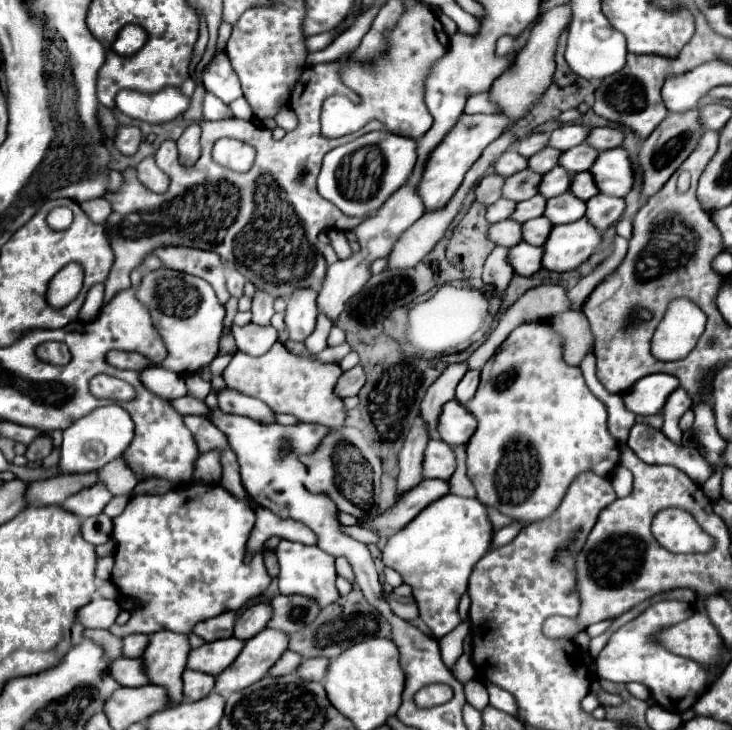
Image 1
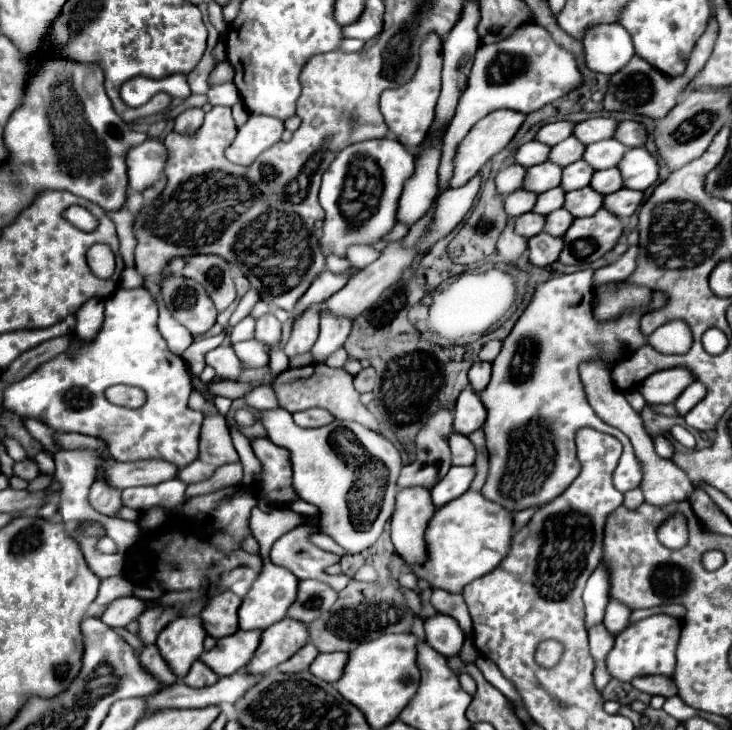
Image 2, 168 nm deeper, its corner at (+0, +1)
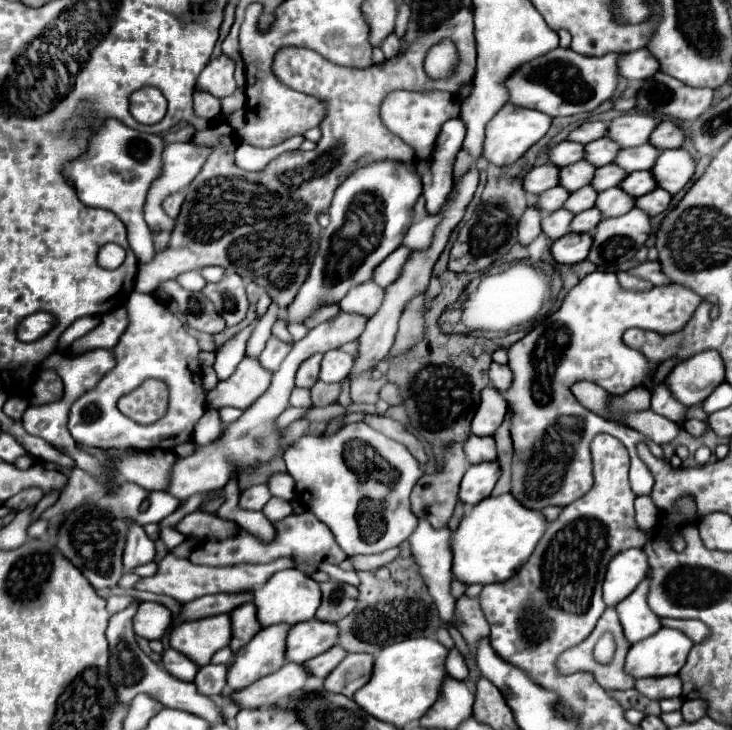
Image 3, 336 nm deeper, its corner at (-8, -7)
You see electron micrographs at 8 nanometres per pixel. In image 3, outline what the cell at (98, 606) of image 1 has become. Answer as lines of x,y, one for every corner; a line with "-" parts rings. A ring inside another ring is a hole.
142,602
132,620
132,628
136,636
154,640
154,638
162,638
162,634
170,628
170,620
172,620
172,612
166,606
158,602

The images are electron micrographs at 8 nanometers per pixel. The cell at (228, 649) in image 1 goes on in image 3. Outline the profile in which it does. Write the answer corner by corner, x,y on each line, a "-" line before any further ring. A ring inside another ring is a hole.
288,624
262,628
244,648
240,648
228,666
228,688
242,690
284,666
284,640
288,628

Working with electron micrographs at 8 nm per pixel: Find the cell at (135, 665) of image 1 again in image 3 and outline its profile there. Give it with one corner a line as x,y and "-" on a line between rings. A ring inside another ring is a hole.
172,648
162,652
162,666
168,670
168,674
172,674
174,678
184,680
184,682
192,682
198,672
198,666
194,662
190,662
184,654
180,654

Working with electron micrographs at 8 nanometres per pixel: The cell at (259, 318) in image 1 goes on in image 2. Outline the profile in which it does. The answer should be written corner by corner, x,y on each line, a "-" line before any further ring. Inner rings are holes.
266,314
256,320
256,336
254,338
266,346
274,346
280,340
280,328
282,328
282,324
272,314

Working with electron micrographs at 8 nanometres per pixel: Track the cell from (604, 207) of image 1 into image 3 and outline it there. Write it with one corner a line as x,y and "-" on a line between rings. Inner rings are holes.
656,188
656,190
636,198
634,202
636,202
636,208
642,208
648,216
656,216
656,214
660,214
660,212
664,212
668,208
670,198
672,196
668,192
664,192
662,188

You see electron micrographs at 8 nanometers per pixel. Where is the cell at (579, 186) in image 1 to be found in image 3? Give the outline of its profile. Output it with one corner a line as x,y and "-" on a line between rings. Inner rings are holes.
632,172
632,174
624,176
624,180
620,182
620,188
626,194
638,198
638,196
644,196
650,190
654,190
656,188
656,182
654,182
654,178
652,178
650,172

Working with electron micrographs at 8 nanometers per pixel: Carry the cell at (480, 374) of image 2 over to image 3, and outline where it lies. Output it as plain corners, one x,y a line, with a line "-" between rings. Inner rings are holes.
490,364
490,386
496,388
498,392
506,392
508,390
508,384
512,382
512,372
508,366
500,366
500,364

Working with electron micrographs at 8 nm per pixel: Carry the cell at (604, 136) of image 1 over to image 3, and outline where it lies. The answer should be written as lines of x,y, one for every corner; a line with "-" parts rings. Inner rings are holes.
660,122
654,132
650,134
648,142
654,146
654,148
660,148
660,150
668,150
668,148
678,148
684,140
684,134
682,130
678,130
672,122

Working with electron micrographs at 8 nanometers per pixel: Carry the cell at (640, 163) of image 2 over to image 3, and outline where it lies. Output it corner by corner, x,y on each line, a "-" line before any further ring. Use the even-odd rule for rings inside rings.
662,150
652,166
656,184
670,194
680,192
694,174
694,162
684,150

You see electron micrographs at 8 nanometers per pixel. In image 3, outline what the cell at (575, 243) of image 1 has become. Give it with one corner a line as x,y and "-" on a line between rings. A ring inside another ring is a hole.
632,208
618,218
606,218
596,226
586,260
600,268
620,266
634,258
644,246
648,234
650,218
640,208

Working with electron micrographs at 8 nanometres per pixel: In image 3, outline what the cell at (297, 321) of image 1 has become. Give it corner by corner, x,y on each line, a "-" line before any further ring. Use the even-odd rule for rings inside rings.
314,354
308,360
304,360
304,364
300,364
300,368
296,372
296,386
312,388
318,382
320,360
322,360
322,354

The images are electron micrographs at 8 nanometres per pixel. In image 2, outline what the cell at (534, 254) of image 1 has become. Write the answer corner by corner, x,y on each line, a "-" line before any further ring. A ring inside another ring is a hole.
540,232
528,240
528,258
534,266
550,266
558,260
564,248
562,236
548,236
548,232

